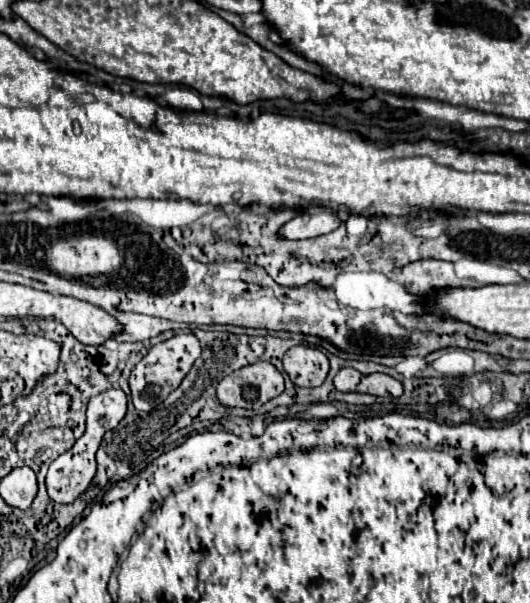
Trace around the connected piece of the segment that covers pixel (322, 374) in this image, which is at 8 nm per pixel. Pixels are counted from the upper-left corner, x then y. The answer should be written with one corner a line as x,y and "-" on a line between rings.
294,346
282,358
284,370
296,386
320,386
330,370
324,352
308,346

